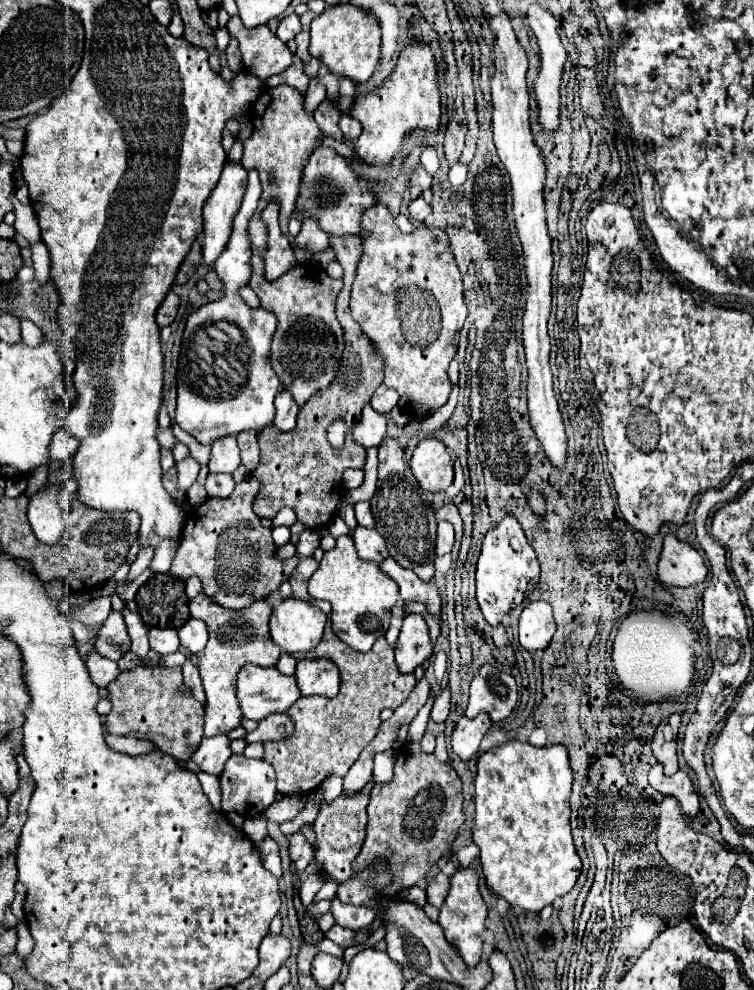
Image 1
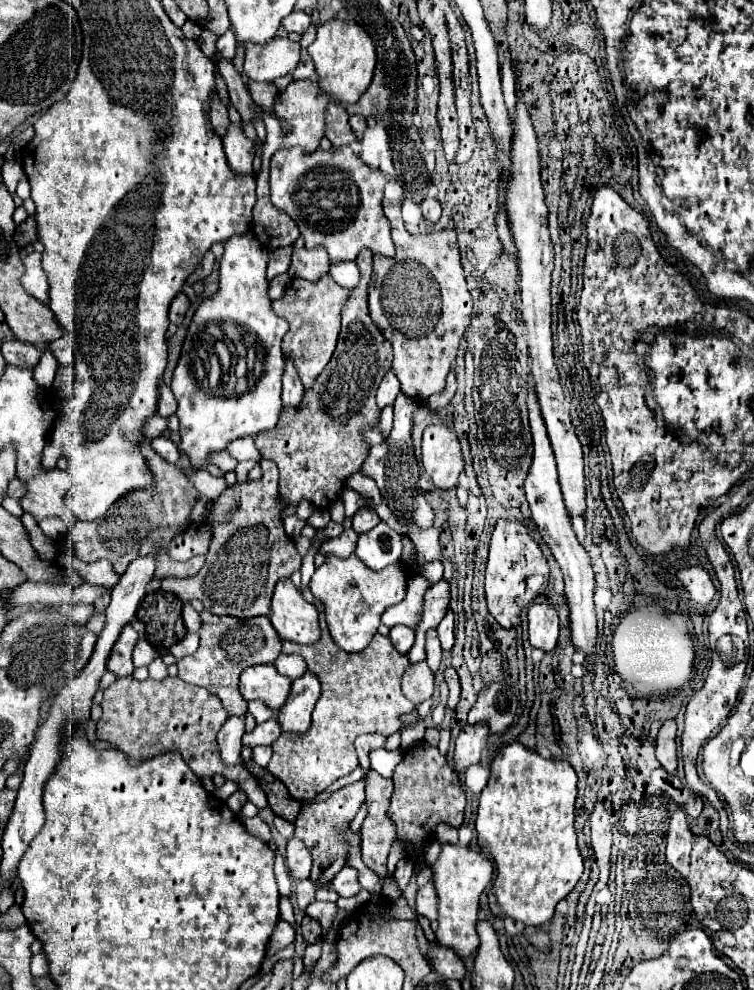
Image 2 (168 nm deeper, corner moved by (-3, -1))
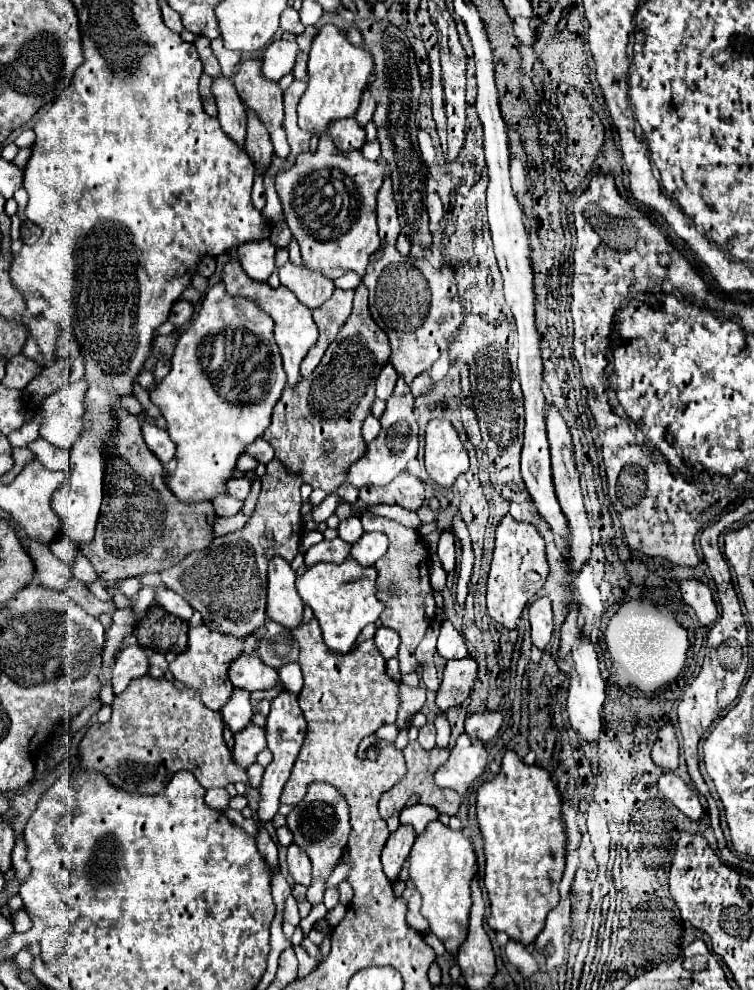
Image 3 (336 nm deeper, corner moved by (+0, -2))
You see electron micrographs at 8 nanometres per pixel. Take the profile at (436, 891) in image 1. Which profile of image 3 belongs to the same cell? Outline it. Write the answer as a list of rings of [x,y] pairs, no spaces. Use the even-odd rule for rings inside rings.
[[[415,892],[415,894],[409,898],[409,902],[407,902],[407,918],[405,918],[405,920],[407,920],[407,924],[409,924],[413,930],[417,930],[417,932],[423,934],[429,924],[425,924],[425,918],[421,916],[419,906],[421,906],[421,896],[419,896],[419,892]]]

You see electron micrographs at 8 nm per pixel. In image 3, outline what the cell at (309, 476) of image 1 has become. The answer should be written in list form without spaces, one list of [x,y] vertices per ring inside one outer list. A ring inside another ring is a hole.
[[[359,284],[359,288],[355,290],[353,312],[347,318],[347,322],[343,324],[339,336],[327,348],[325,356],[321,358],[319,366],[313,370],[313,374],[309,378],[299,380],[295,390],[291,386],[287,386],[283,390],[281,400],[273,408],[271,424],[263,432],[263,438],[269,440],[273,444],[273,448],[275,448],[275,456],[293,474],[301,472],[305,484],[311,484],[313,488],[321,488],[321,490],[331,494],[337,486],[341,486],[345,482],[345,474],[347,474],[349,466],[363,456],[365,440],[361,436],[361,426],[363,426],[363,420],[369,416],[369,408],[371,408],[371,404],[375,400],[373,384],[377,380],[377,372],[381,372],[381,368],[387,364],[389,354],[391,354],[389,340],[387,340],[385,332],[381,334],[381,328],[373,322],[371,312],[367,308],[365,284]],[[325,440],[333,440],[335,442],[335,450],[333,452],[327,452],[327,454],[323,452],[323,442]]]

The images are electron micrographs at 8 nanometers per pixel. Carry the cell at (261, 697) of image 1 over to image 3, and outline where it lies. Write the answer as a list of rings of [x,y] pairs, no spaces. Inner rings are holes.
[[[257,654],[239,656],[229,664],[229,680],[233,686],[245,688],[249,692],[269,690],[277,684],[277,678],[277,670],[265,666]]]

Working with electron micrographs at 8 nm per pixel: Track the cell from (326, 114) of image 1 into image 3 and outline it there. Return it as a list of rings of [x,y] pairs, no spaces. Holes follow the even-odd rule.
[[[355,118],[335,120],[329,126],[327,134],[333,138],[337,148],[341,148],[343,152],[347,152],[347,150],[361,150],[363,144],[365,144],[365,128],[361,124],[357,124]]]

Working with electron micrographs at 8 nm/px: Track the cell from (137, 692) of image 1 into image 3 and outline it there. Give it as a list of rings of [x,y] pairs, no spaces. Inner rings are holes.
[[[147,674],[147,676],[133,680],[133,684],[129,684],[125,692],[115,696],[111,708],[113,708],[111,720],[107,724],[97,724],[95,732],[87,732],[79,744],[81,768],[101,772],[109,780],[109,784],[125,792],[129,790],[129,792],[137,792],[143,796],[147,794],[153,796],[153,794],[159,794],[167,786],[167,782],[171,780],[175,772],[189,770],[205,790],[217,788],[217,786],[225,788],[229,782],[231,784],[243,782],[249,786],[245,770],[237,768],[229,756],[229,748],[223,740],[221,714],[205,708],[197,692],[191,692],[191,690],[181,692],[175,688],[173,682],[165,678],[153,678]]]

